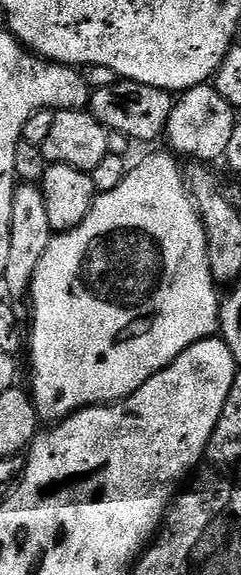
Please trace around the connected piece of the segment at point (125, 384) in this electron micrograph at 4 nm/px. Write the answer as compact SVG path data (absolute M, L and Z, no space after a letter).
M169 152L166 153L154 153L151 157L144 158L135 169L133 166L127 172L124 183L116 187L116 191L97 194L94 198L94 206L88 211L84 223L80 223L78 229L69 229L66 233L55 235L48 243L48 251L44 251L40 259L40 267L36 267L36 275L32 279L28 294L28 306L30 305L31 311L34 312L34 318L30 321L28 349L30 345L30 365L34 368L32 396L39 422L57 423L80 409L89 409L91 405L109 405L116 401L123 401L126 397L132 396L144 383L148 383L152 375L168 368L180 354L188 351L188 347L219 332L220 293L217 293L219 290L216 288L208 263L208 239L204 231L204 223L188 192L183 170L180 165L178 169L177 163L173 161L175 158Z

